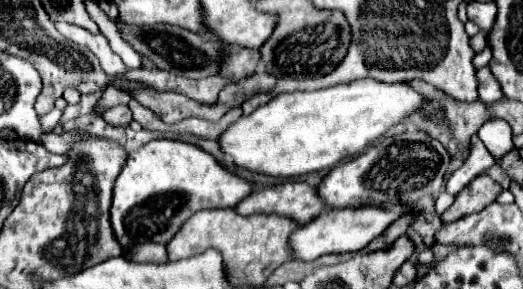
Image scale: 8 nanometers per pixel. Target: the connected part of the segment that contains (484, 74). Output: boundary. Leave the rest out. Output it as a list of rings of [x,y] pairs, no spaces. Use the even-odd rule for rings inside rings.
[[[488,66],[480,68],[480,70],[476,72],[476,78],[478,78],[478,96],[480,96],[482,102],[490,104],[490,102],[494,102],[494,100],[504,98],[504,94],[500,92],[500,86],[498,86],[496,78],[492,76],[492,72],[488,70]]]

